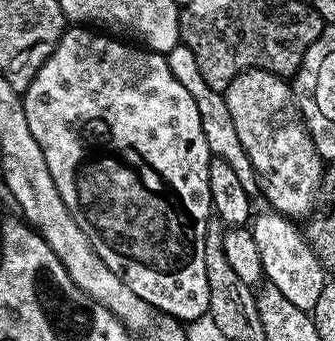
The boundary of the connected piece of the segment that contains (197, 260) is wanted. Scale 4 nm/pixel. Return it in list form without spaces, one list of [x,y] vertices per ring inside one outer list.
[[[83,24],[68,25],[57,48],[49,56],[49,60],[41,64],[29,88],[22,91],[25,120],[29,120],[29,132],[33,132],[33,140],[41,144],[45,164],[49,164],[49,176],[53,176],[53,184],[57,184],[57,192],[61,192],[61,200],[65,200],[65,208],[69,208],[73,220],[77,220],[81,232],[89,236],[89,244],[93,244],[97,256],[101,256],[103,263],[160,315],[171,320],[178,320],[183,324],[195,322],[202,314],[204,317],[211,308],[209,276],[205,272],[205,232],[207,231],[207,220],[213,214],[209,190],[209,168],[213,155],[209,144],[206,143],[204,129],[201,128],[201,117],[197,112],[197,104],[191,93],[186,90],[185,84],[181,84],[181,80],[173,76],[164,55],[140,48],[135,44],[128,44],[118,37],[115,37],[116,39],[106,38],[103,34],[94,34],[91,30],[94,29]]]

